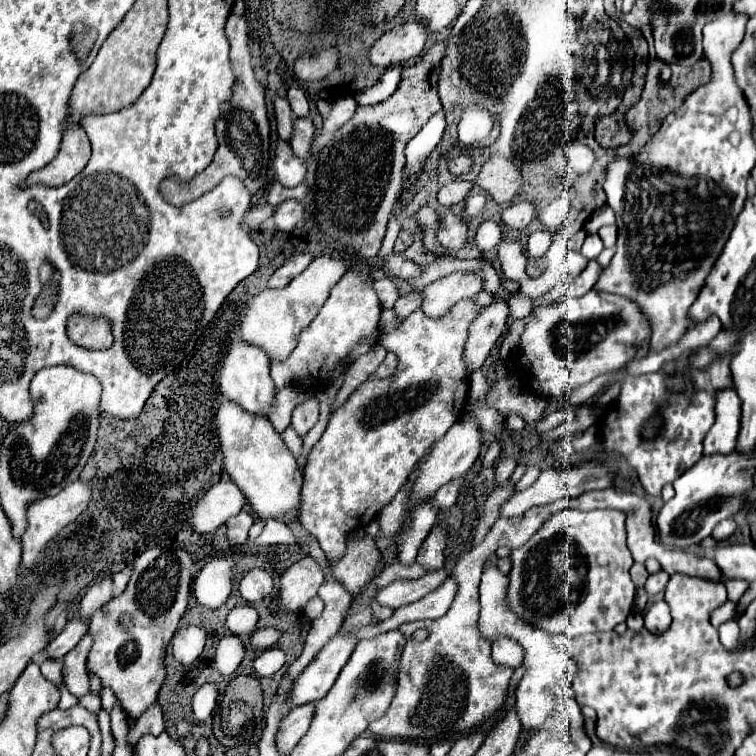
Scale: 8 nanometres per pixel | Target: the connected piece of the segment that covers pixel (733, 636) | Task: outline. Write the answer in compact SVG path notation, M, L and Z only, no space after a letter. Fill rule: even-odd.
M730 620L730 622L722 624L718 630L720 630L720 642L724 644L726 650L730 650L738 644L738 622Z

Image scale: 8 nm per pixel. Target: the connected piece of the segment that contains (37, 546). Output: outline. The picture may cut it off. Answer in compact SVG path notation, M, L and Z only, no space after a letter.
M72 482L70 486L66 486L64 490L60 490L56 496L48 496L42 500L36 500L28 506L26 510L26 518L28 518L28 528L22 534L22 568L30 568L34 564L34 560L38 558L38 552L42 552L42 548L66 526L70 524L70 520L76 520L84 510L86 504L90 500L90 486L84 482Z

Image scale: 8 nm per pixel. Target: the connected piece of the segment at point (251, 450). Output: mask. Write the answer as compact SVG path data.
M230 400L220 402L216 420L218 420L218 438L224 452L224 466L230 478L248 498L258 518L262 520L272 518L284 524L298 520L302 468L298 466L292 452L286 448L282 436L274 432L270 420L264 416L242 412L242 408L238 408L238 404L230 404Z

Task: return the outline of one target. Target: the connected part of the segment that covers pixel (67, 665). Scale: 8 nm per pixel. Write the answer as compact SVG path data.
M86 634L80 640L80 644L64 656L62 682L64 682L66 690L76 698L84 696L90 690L88 674L86 674L86 658L88 658L88 652L90 652L90 644L92 644L92 636Z

